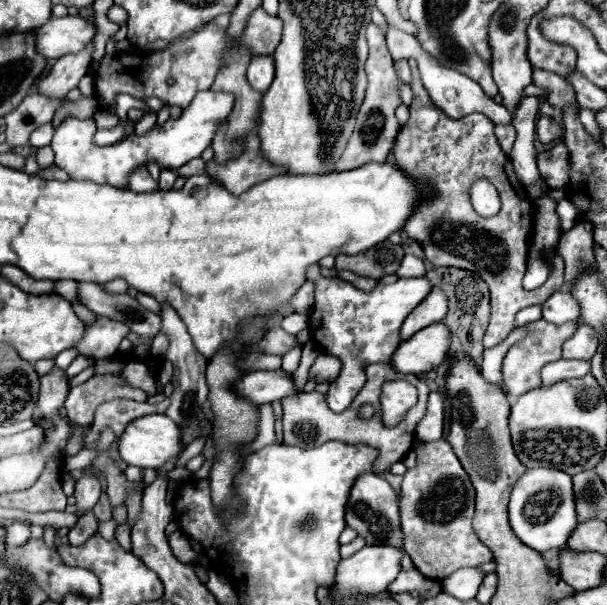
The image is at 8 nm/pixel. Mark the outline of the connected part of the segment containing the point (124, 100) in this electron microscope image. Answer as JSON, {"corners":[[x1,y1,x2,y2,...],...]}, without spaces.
{"corners":[[118,94,116,97,116,115,120,120,126,121,128,118,128,111,132,108,147,111,150,109,144,102,136,99,128,94]]}

